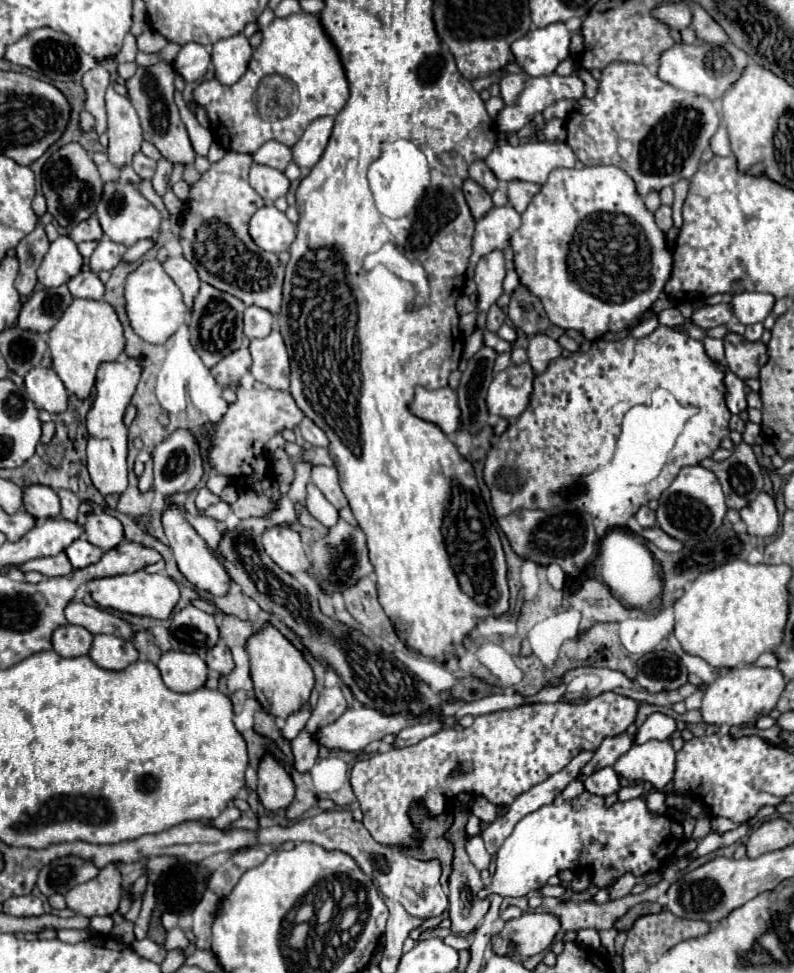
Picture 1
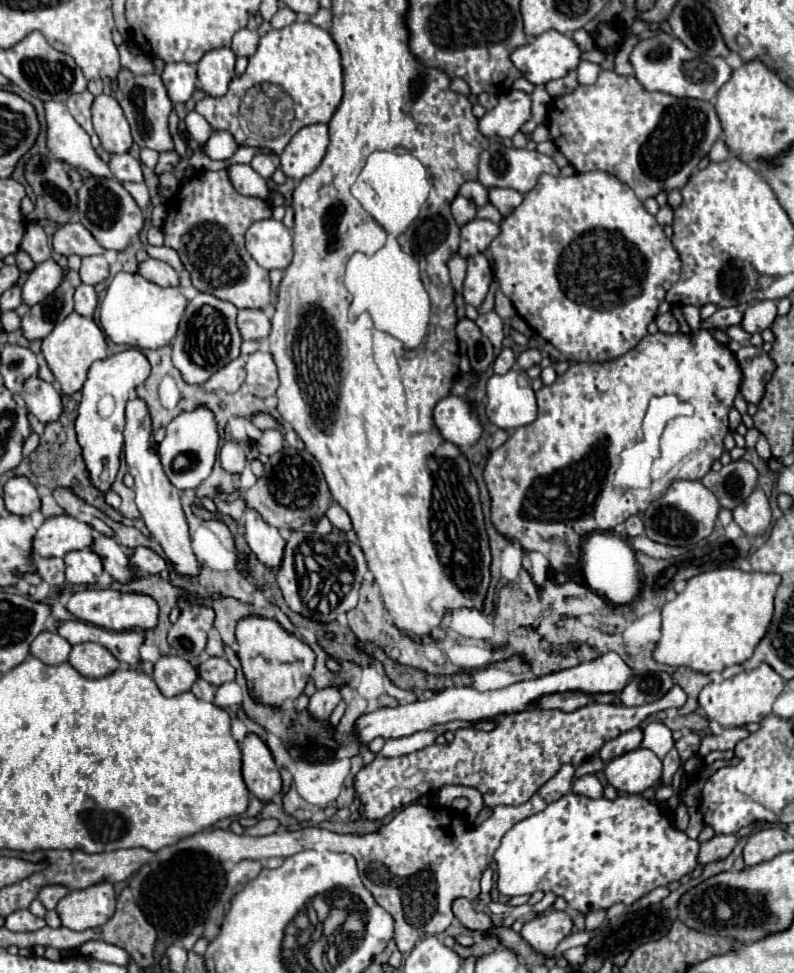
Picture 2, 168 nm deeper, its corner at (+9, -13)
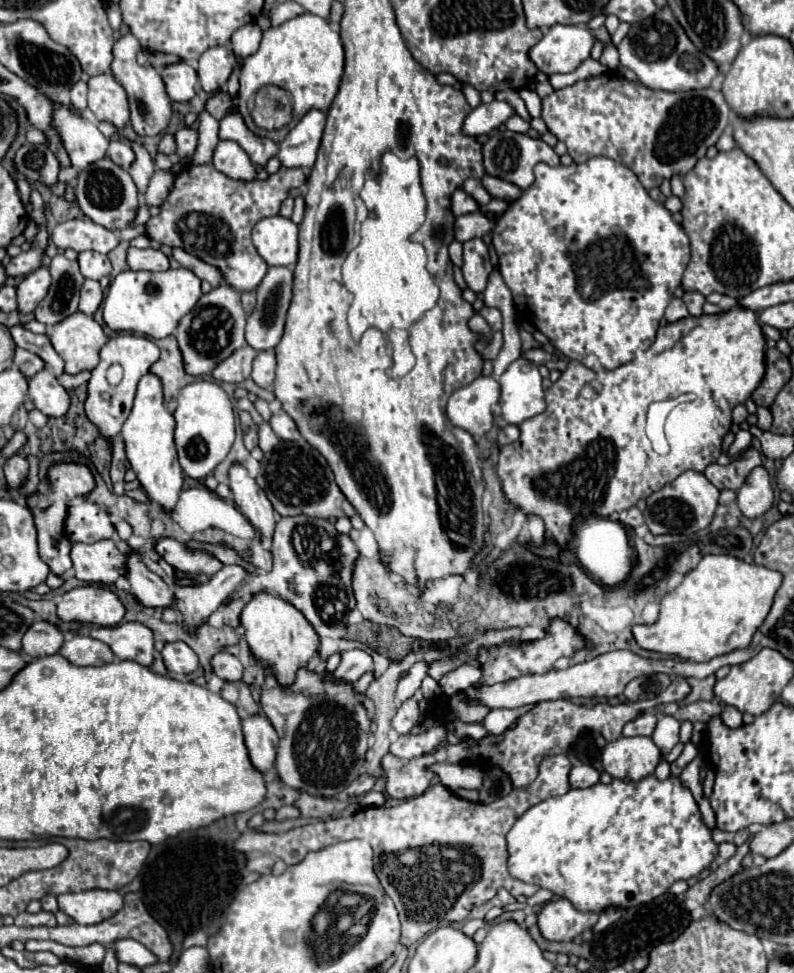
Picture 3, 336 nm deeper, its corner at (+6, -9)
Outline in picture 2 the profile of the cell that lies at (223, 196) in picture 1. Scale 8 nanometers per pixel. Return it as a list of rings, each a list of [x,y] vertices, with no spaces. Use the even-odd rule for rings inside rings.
[[[196,171],[186,181],[182,181],[180,189],[172,195],[168,201],[168,217],[162,225],[164,233],[164,245],[178,251],[186,271],[190,273],[190,279],[198,291],[210,293],[218,299],[234,303],[238,309],[268,309],[272,297],[270,297],[270,279],[268,271],[262,269],[246,251],[244,247],[244,233],[246,229],[260,219],[272,217],[272,205],[268,201],[262,201],[258,197],[246,197],[240,195],[230,179],[228,171]]]

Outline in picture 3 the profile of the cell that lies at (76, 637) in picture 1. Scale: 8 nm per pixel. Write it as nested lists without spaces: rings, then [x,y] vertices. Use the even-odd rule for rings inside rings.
[[[35,621],[23,637],[23,653],[27,653],[33,659],[39,655],[41,657],[55,655],[59,653],[63,643],[65,643],[65,637],[55,625],[47,621]]]

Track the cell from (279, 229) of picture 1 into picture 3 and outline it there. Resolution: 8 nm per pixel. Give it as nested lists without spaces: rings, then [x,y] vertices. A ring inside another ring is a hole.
[[[281,215],[261,219],[253,227],[253,245],[255,245],[257,253],[265,259],[267,265],[293,267],[297,263],[297,225],[291,219],[285,219]]]

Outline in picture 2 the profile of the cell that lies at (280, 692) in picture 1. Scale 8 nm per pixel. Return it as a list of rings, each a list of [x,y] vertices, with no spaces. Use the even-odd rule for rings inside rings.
[[[248,615],[236,625],[236,645],[242,671],[254,697],[266,705],[280,707],[288,697],[298,697],[314,669],[314,651],[308,643],[288,633],[278,621],[260,615]]]

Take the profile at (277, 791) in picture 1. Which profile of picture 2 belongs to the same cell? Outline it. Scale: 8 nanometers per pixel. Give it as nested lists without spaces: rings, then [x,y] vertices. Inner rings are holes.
[[[254,733],[244,737],[242,745],[242,775],[246,787],[262,801],[270,801],[282,789],[282,779],[276,769],[268,745]]]

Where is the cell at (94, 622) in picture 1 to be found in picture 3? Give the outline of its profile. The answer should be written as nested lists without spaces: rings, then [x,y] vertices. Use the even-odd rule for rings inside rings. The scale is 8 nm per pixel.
[[[119,623],[113,627],[95,627],[91,637],[107,643],[119,659],[129,659],[139,665],[153,663],[153,631],[143,623]]]

